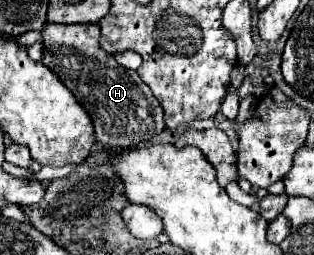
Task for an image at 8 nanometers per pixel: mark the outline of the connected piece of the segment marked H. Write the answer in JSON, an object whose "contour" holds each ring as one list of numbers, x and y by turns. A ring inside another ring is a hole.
{"contour":[[46,23,42,63,60,77,60,81,74,93,78,103,90,115,98,143,102,143,104,147,124,147,124,149,142,145,142,143,150,141,154,135,164,131,166,125,164,125,162,107,160,107,158,99,152,95,150,87,146,87,146,83,136,75,136,71,128,71,128,69,120,67,110,53,100,49,98,35,100,35,100,27,94,23,80,23,80,25,66,25,66,27]]}

